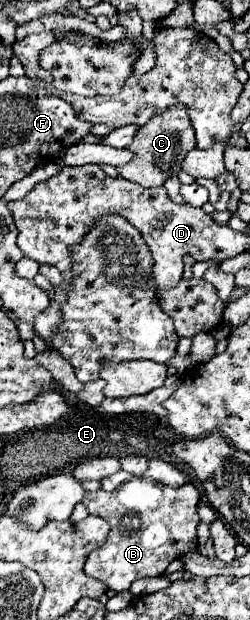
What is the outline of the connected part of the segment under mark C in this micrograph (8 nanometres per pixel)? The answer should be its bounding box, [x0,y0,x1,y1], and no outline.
[118,104,196,188]

